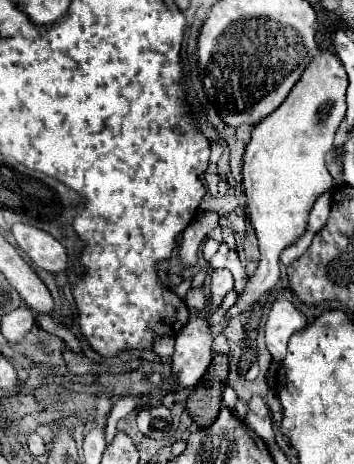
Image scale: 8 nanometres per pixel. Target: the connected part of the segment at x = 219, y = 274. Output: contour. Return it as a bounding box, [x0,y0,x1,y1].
[209,269,233,313]

